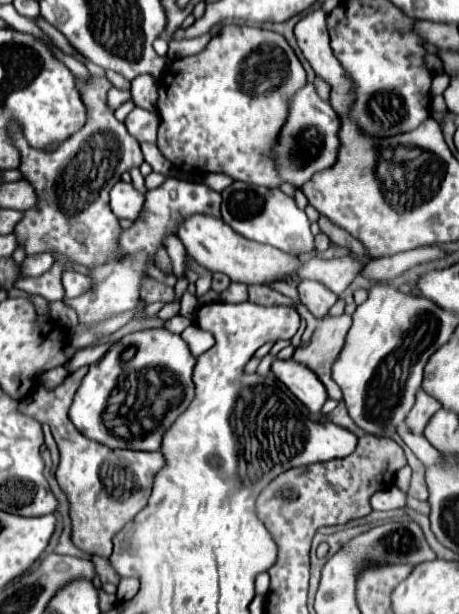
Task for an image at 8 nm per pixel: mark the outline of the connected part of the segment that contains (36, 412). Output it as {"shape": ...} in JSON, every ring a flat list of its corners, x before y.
{"shape":[[86,366,78,368,54,390,36,388,32,394,32,402,20,404,20,412,32,416,40,424,48,424,58,444,60,462,56,468,56,480,60,484,60,490,68,498,68,514,72,520,72,544,86,554,110,558,112,536,148,504,152,480,156,472,164,466,164,458,160,452,104,448,104,444,88,440,72,426,68,410,86,372]]}

